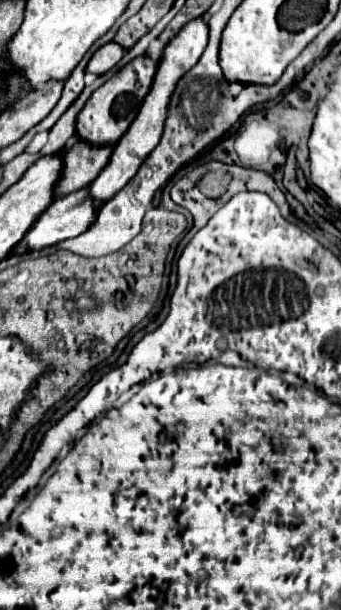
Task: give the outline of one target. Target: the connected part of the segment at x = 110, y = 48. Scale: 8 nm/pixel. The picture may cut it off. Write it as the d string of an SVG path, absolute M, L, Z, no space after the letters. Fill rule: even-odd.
M108 42L100 50L94 52L94 56L90 58L86 70L94 72L94 74L104 74L104 72L108 72L112 66L116 66L120 62L124 52L126 52L126 48L118 46L118 42Z

